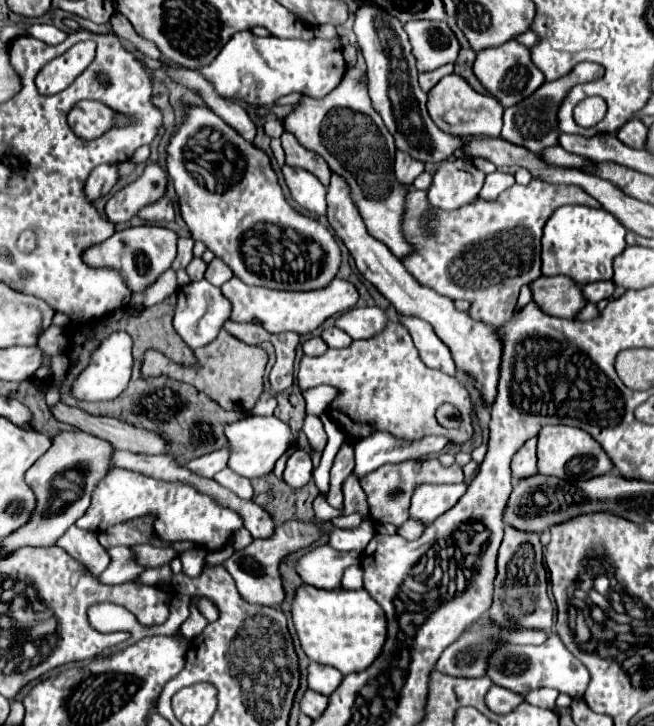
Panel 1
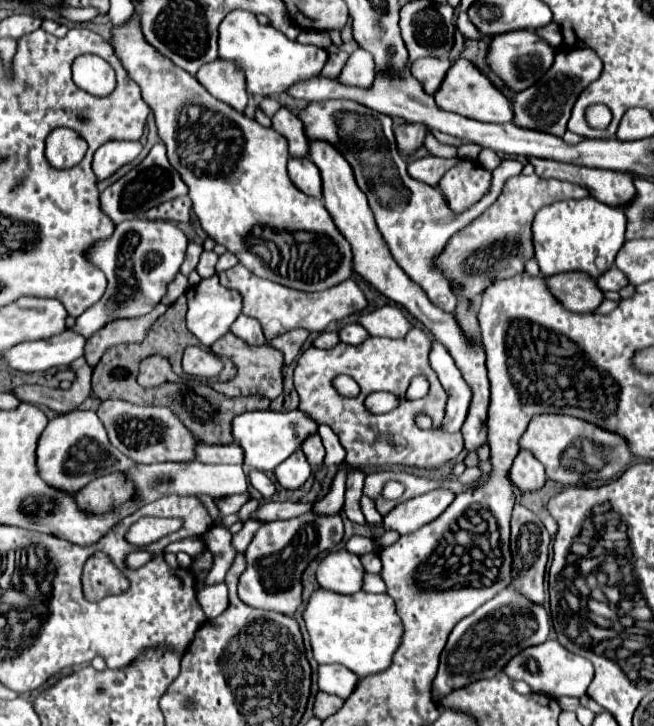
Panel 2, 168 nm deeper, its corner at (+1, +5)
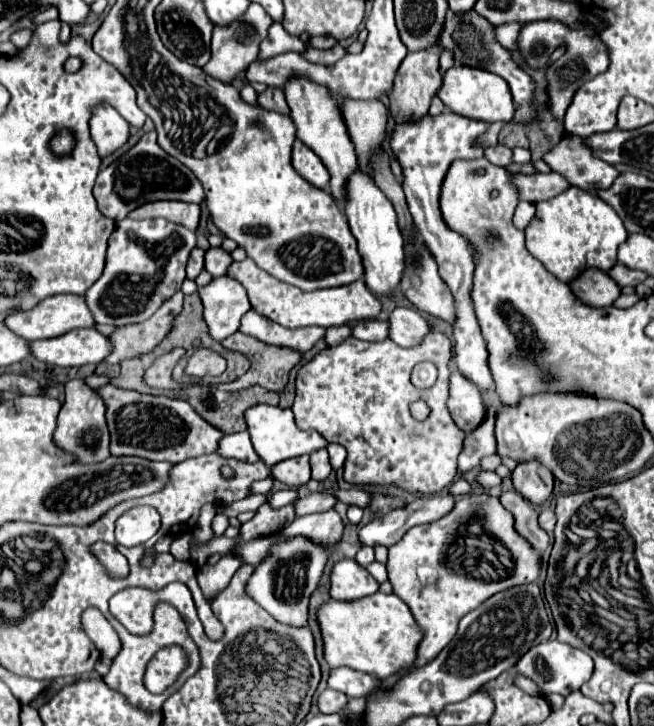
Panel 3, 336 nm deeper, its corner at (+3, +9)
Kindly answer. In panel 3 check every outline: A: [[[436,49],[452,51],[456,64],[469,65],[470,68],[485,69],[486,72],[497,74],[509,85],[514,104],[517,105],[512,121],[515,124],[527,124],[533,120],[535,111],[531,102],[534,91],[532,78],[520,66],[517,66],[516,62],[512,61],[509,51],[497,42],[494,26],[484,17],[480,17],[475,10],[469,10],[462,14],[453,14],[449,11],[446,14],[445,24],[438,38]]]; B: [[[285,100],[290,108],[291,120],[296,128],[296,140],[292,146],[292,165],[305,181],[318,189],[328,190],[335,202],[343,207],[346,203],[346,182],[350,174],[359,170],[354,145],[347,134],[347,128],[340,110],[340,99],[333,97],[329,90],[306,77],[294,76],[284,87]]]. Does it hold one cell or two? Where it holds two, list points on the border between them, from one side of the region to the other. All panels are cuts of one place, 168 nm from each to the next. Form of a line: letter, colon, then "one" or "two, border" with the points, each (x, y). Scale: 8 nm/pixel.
A: one
B: two, border (296, 139), (298, 138), (320, 159), (329, 175), (328, 189)

